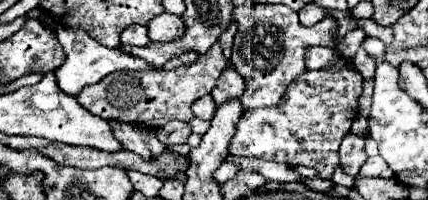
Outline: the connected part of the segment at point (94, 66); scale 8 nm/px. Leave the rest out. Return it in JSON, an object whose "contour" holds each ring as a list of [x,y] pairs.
{"contour":[[[57,26],[55,34],[57,34],[57,40],[61,42],[65,54],[67,54],[67,60],[53,74],[57,78],[57,86],[69,96],[77,96],[83,86],[95,84],[95,82],[103,80],[111,72],[117,72],[117,70],[147,70],[147,68],[151,68],[145,60],[133,58],[133,56],[121,52],[119,48],[101,46],[85,30],[75,30],[75,28],[69,28],[69,26]]]}

